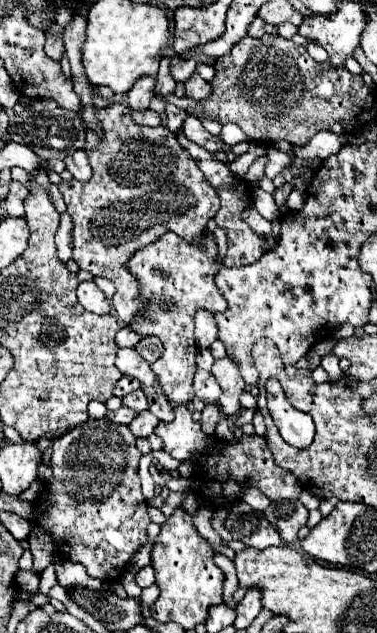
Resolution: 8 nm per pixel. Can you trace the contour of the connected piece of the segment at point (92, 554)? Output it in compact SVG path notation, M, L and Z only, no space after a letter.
M109 418L87 420L81 426L73 428L71 432L53 440L53 456L51 456L51 470L53 476L47 482L47 494L41 494L41 504L47 510L35 510L31 522L43 530L47 530L59 548L59 554L81 562L87 568L87 574L99 580L119 580L125 570L127 562L133 558L135 552L147 542L147 502L141 494L139 482L139 458L141 452L135 448L135 436L131 434L129 426L115 424Z

